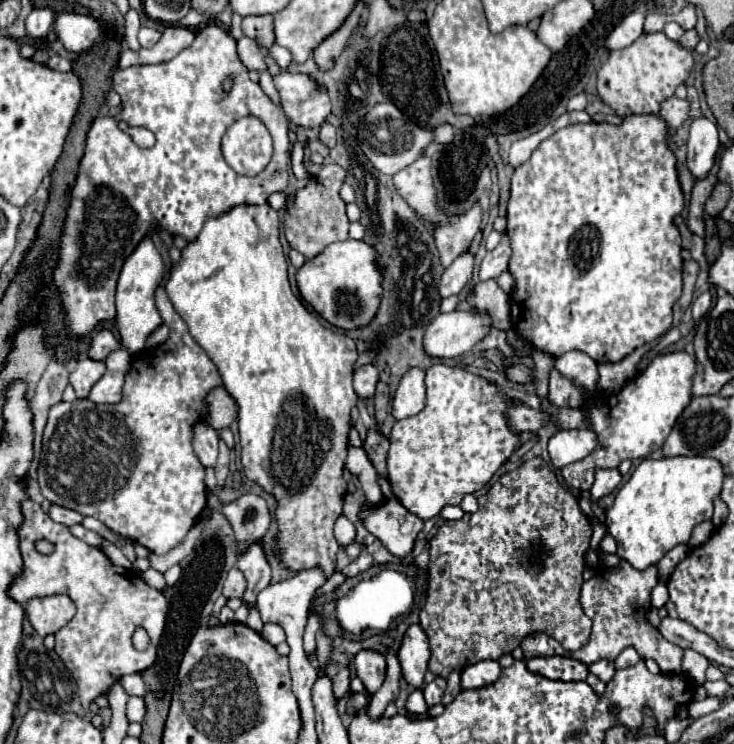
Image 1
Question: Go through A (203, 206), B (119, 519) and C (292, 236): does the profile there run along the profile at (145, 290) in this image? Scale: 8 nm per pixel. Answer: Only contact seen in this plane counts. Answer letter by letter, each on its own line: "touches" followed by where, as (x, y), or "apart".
A: touches (120, 271)
B: touches (155, 303)
C: apart

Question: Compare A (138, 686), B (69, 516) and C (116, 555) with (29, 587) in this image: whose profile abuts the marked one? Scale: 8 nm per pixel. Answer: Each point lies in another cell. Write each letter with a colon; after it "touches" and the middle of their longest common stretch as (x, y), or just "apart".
A: touches (129, 674)
B: touches (55, 520)
C: touches (111, 562)

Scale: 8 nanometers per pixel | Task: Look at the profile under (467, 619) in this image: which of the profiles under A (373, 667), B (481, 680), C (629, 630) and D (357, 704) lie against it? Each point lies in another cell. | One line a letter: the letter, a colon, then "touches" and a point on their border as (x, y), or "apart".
A: apart
B: touches (478, 662)
C: touches (558, 640)
D: apart

